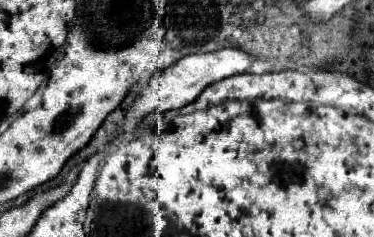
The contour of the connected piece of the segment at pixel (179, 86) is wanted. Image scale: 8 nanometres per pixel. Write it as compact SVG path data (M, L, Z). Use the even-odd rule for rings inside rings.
M224 48L220 52L184 56L176 64L172 64L170 68L162 70L158 76L152 78L152 82L140 92L140 96L126 110L126 122L136 124L136 122L144 120L146 116L150 116L152 112L168 112L168 110L184 108L186 104L194 102L208 84L214 84L218 80L236 76L236 74L244 74L254 60L256 60L254 56L248 56L246 52L240 52L236 48L234 50L232 48Z

